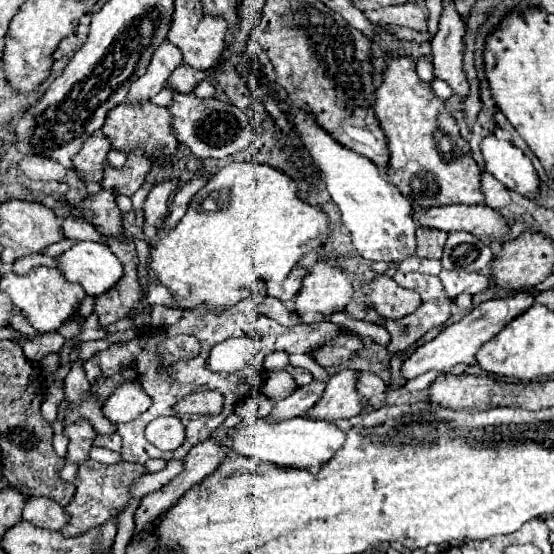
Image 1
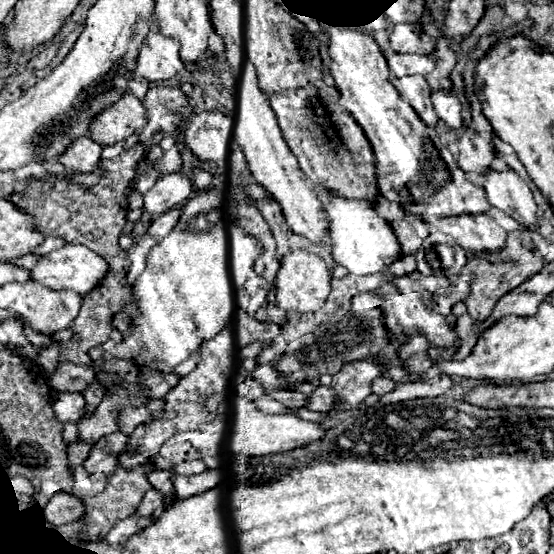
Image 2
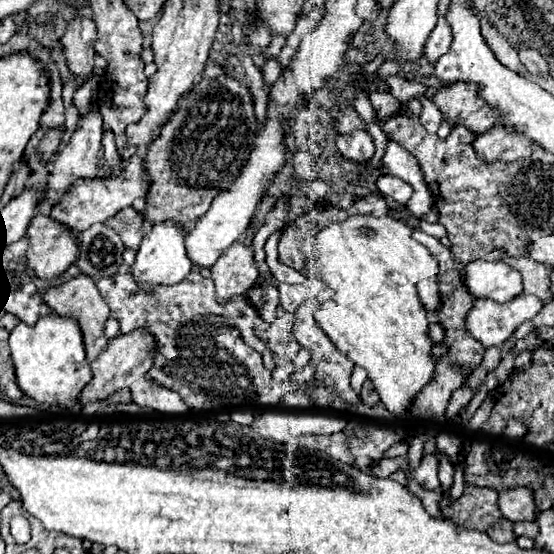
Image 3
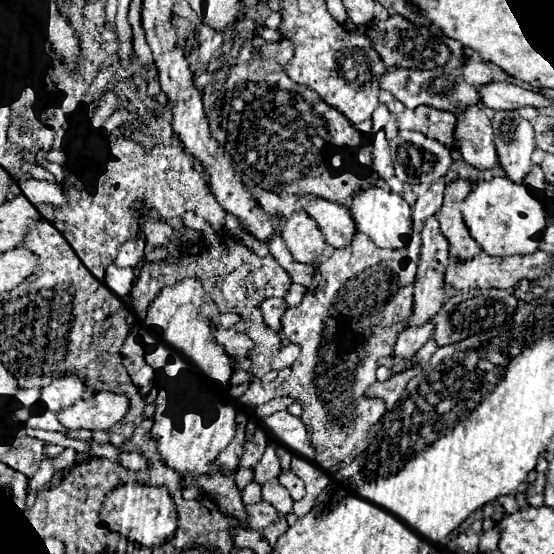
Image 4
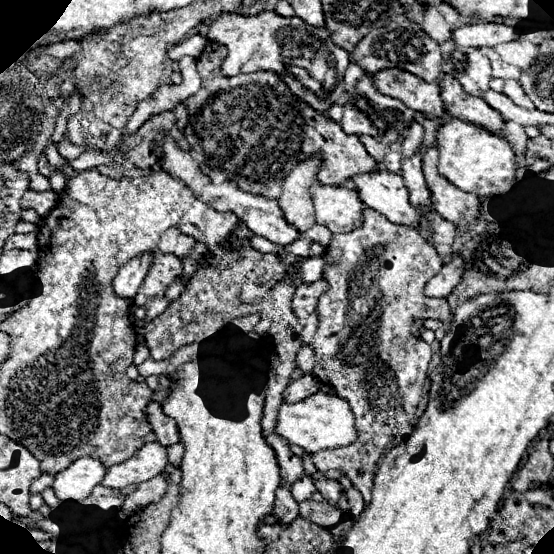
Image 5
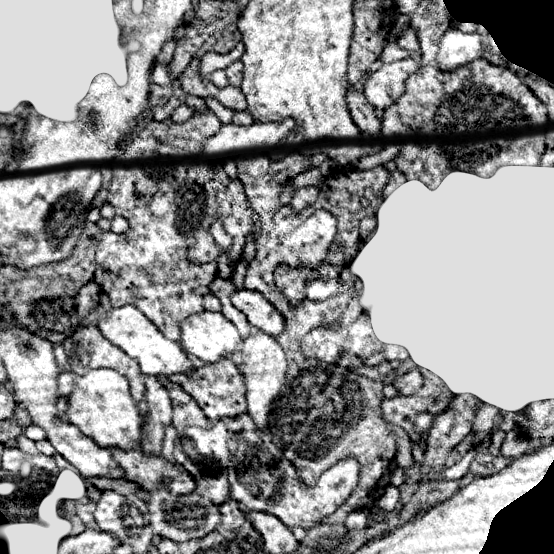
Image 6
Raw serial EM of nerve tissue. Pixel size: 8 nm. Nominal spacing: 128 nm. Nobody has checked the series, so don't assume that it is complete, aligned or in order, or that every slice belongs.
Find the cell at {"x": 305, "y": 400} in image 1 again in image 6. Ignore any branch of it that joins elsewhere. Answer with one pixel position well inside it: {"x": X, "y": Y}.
{"x": 86, "y": 299}

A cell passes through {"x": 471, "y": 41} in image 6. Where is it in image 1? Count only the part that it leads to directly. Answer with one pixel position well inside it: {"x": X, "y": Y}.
{"x": 94, "y": 265}

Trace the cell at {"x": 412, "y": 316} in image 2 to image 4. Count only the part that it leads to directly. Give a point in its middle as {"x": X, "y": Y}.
{"x": 483, "y": 271}

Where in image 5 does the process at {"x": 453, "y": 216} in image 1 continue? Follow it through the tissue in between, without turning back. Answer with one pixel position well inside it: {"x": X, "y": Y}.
{"x": 458, "y": 104}

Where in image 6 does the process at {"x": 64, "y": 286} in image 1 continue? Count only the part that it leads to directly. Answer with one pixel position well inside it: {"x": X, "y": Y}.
{"x": 381, "y": 88}

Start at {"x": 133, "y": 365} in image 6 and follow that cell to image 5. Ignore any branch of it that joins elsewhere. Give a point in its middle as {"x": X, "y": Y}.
{"x": 463, "y": 208}

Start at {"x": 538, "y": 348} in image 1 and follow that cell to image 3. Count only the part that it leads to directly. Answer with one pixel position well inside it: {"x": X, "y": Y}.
{"x": 49, "y": 361}

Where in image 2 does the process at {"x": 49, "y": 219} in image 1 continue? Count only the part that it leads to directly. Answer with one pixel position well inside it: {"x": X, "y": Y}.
{"x": 0, "y": 232}

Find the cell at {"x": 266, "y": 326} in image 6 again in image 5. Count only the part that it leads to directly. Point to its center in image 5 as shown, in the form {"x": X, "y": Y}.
{"x": 262, "y": 216}

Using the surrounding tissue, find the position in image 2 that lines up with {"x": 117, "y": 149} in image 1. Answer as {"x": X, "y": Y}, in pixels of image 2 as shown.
{"x": 117, "y": 154}

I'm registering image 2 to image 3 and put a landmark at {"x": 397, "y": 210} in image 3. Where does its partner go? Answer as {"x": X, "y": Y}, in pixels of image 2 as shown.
{"x": 169, "y": 210}

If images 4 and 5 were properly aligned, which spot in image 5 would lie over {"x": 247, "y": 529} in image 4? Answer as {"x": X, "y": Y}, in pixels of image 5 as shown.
{"x": 310, "y": 539}

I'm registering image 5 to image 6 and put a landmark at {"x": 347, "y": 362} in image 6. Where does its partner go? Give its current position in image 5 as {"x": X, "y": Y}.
{"x": 220, "y": 177}

